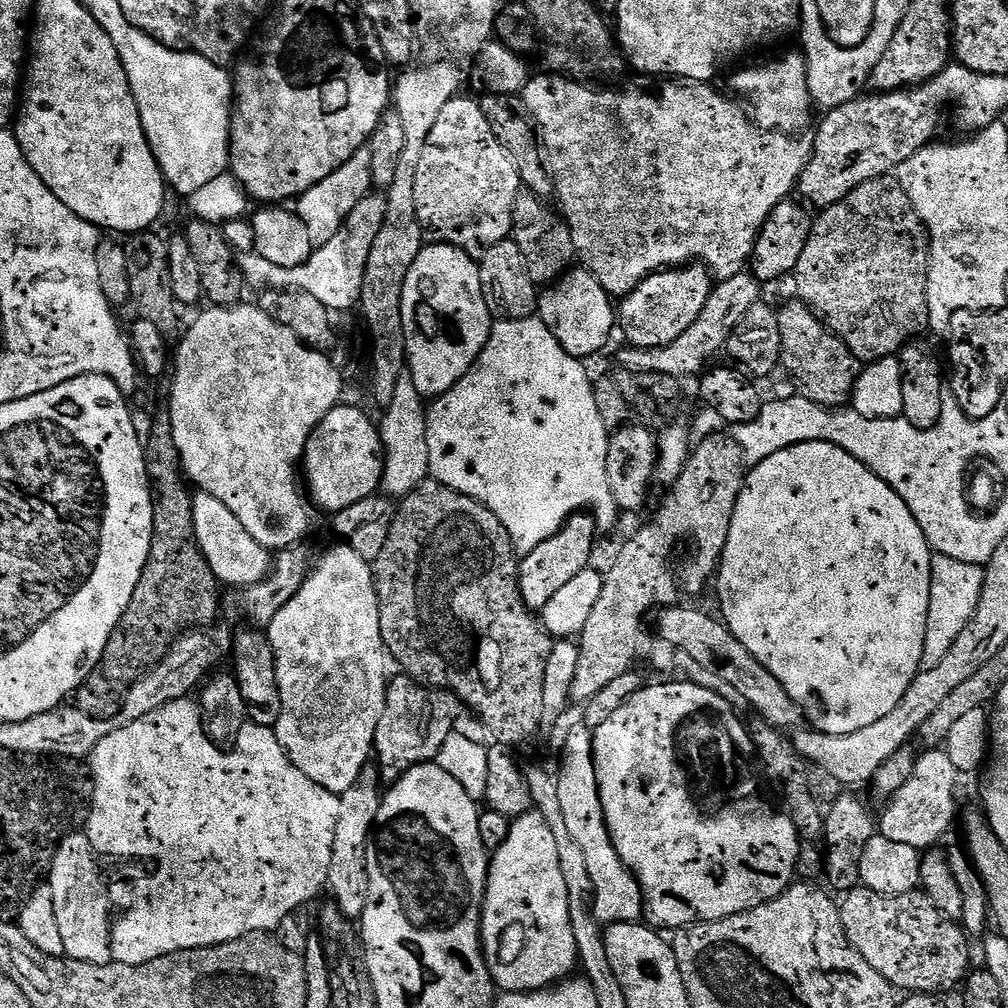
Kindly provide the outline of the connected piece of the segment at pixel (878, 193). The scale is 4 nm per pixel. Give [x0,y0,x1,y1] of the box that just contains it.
[794,175,930,362]

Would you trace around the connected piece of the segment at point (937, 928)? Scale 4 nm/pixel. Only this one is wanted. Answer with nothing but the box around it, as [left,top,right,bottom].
[839,886,970,994]

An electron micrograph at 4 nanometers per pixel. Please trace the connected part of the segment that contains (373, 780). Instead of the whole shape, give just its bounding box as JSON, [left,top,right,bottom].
[326,763,382,918]

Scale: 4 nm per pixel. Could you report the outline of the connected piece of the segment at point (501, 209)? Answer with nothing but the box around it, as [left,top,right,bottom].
[414,94,522,258]

